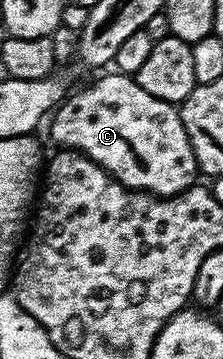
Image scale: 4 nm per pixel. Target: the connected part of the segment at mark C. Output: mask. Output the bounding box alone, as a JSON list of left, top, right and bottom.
[51,72,198,197]

